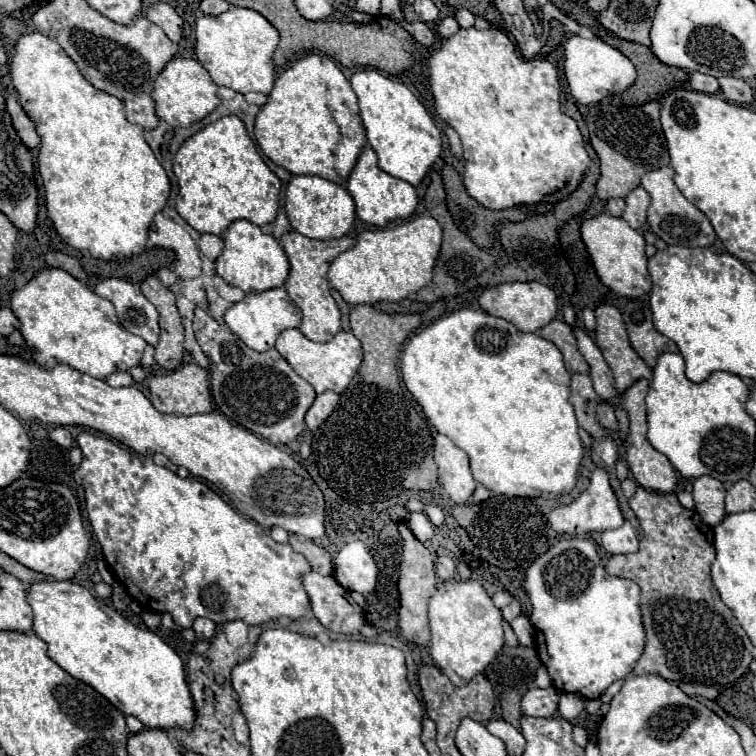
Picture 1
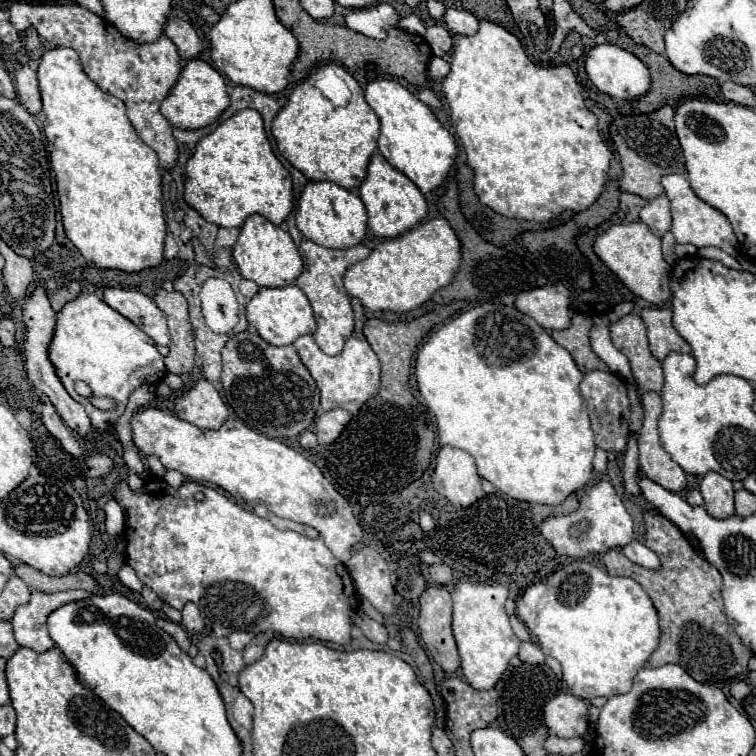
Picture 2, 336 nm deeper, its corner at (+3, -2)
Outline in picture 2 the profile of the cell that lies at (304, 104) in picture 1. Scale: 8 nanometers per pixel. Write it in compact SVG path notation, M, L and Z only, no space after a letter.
M340 65L332 67L352 91L348 105L344 109L336 109L320 93L320 89L314 87L312 79L306 79L292 89L286 105L274 117L270 133L274 135L278 153L310 181L332 181L348 191L354 191L364 181L366 165L376 151L380 121L364 101L364 91L356 83L356 79Z

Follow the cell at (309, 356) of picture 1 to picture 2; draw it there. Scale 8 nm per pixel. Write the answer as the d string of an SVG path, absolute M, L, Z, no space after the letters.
M302 335L294 341L294 347L298 351L300 361L304 363L304 367L310 371L310 375L314 377L320 395L322 395L322 409L334 409L334 407L342 407L348 413L356 415L362 405L372 399L372 395L378 391L380 385L380 363L376 353L372 351L372 347L368 345L368 341L364 339L356 339L350 337L344 345L344 351L336 357L330 357L326 353L320 351L320 347L314 343L314 339L310 335Z

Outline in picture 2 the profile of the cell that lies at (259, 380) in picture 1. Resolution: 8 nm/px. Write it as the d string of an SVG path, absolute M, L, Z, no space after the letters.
M252 331L230 335L230 339L226 341L222 349L222 377L220 379L224 387L224 399L234 409L234 413L248 427L272 439L298 437L314 423L314 417L320 409L320 391L316 387L316 381L312 379L308 369L300 363L294 345L274 347L274 345L268 345L258 333L252 333Z

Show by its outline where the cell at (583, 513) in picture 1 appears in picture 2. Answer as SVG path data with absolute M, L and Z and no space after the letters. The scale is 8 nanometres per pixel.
M598 481L580 495L580 507L568 515L548 517L542 523L542 535L558 555L566 555L572 559L582 559L588 553L606 553L612 547L622 547L634 537L634 523L628 511L624 509L620 497L616 495L614 487L608 481Z

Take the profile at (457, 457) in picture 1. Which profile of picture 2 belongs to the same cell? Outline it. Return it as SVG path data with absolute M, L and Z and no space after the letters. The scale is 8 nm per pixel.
M442 447L438 451L432 483L456 507L470 507L484 497L474 459L462 449Z

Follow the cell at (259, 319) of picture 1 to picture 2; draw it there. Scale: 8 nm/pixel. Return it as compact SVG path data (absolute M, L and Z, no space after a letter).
M262 287L246 305L246 319L256 329L256 333L270 345L290 345L300 335L312 333L316 329L316 321L312 315L312 307L308 303L308 297L296 287Z

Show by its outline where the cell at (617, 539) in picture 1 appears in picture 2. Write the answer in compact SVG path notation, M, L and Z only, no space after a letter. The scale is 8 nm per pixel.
M630 541L628 545L622 547L622 553L632 561L632 563L638 563L646 569L656 569L660 565L656 553L652 553L644 543L640 541Z

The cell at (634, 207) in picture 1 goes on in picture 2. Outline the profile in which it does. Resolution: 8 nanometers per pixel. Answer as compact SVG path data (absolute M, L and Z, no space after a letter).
M658 195L656 199L648 201L646 207L642 207L642 211L640 211L640 221L644 221L656 237L662 237L670 229L670 201L668 201L668 197Z

